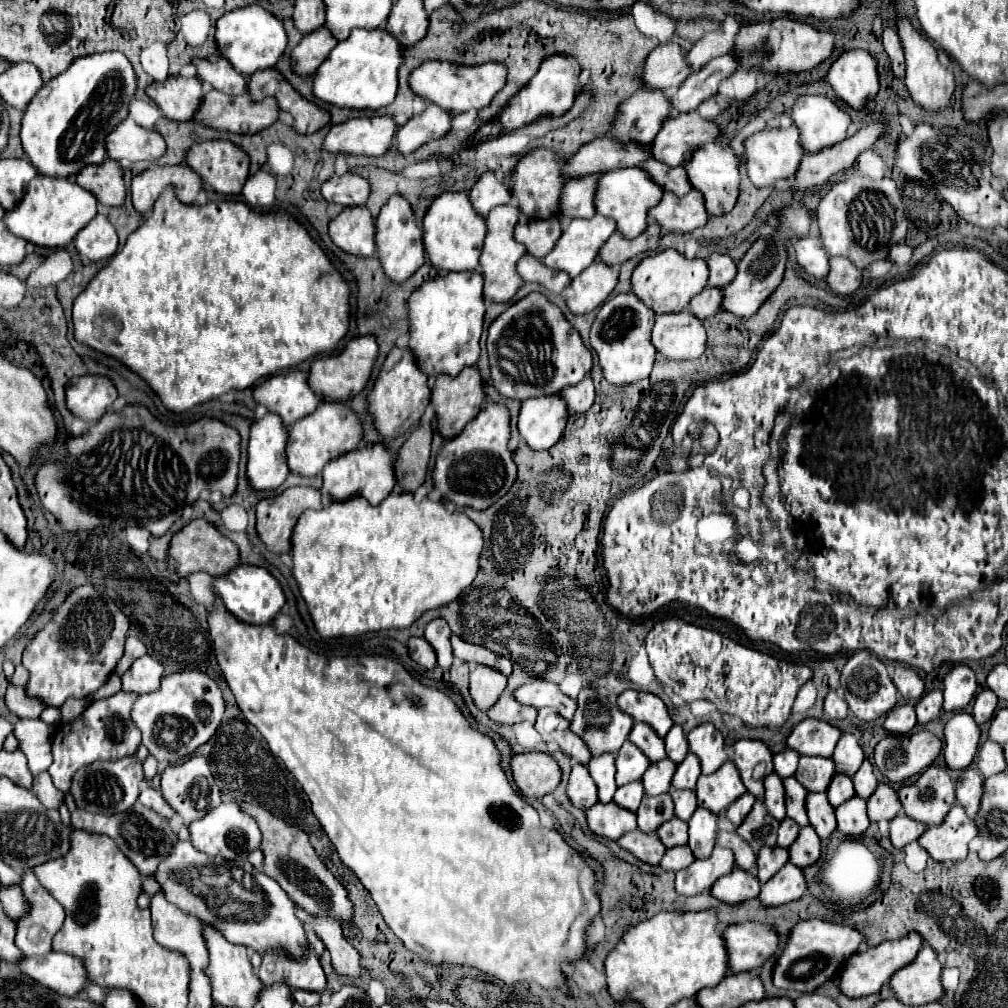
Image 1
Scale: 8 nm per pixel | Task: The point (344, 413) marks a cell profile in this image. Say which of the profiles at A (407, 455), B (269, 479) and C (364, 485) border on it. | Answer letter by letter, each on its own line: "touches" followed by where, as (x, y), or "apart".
A: apart
B: touches (284, 452)
C: touches (339, 457)

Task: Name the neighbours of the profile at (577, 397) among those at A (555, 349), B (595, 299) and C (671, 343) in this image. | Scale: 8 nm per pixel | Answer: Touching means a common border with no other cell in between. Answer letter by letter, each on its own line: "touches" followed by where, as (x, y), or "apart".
A: touches (573, 384)
B: apart
C: apart

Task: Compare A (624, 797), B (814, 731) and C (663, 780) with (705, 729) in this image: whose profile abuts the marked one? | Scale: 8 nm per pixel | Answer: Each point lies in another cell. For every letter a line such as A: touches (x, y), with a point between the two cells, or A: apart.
A: apart
B: apart
C: apart

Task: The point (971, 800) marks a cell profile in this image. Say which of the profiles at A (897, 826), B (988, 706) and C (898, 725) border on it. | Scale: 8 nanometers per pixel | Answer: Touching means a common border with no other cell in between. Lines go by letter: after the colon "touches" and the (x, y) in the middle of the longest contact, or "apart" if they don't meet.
A: apart
B: apart
C: apart

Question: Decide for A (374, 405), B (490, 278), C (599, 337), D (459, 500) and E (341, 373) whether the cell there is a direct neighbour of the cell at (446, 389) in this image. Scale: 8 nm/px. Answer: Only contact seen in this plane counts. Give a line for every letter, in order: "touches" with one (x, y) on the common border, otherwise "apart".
A: touches (430, 392)
B: apart
C: apart
D: touches (465, 425)
E: apart

